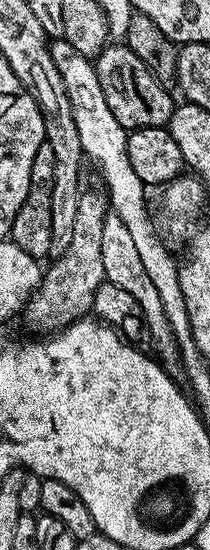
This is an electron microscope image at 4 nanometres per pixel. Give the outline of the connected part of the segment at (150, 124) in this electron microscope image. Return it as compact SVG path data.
M120 42L109 43L108 47L101 50L99 56L95 57L98 81L101 82L102 93L106 98L106 105L114 118L121 123L124 129L135 130L137 128L163 128L167 126L172 117L174 99L168 93L169 89L159 84L142 66L142 58L134 54L127 46Z

